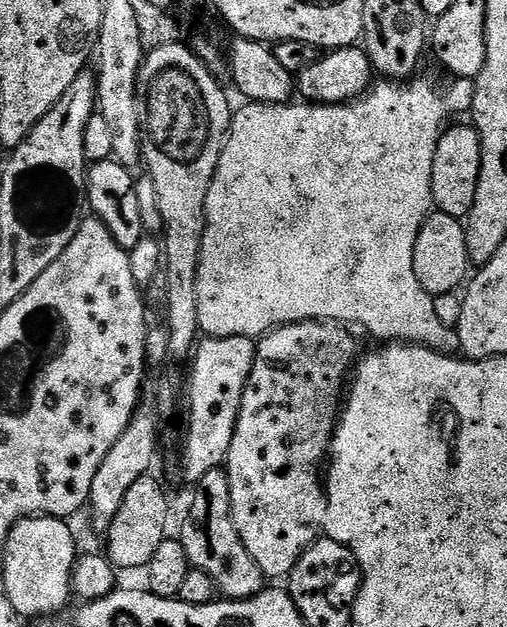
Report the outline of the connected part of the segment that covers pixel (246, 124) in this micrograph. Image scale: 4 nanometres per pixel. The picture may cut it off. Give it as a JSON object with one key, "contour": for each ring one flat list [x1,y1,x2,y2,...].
{"contour":[[459,77,459,78,456,78,456,79,453,79,453,80,452,80,452,81,451,81,451,82,452,82,452,84,451,84,451,85,450,85,450,86,449,86,449,88,448,88,448,90,446,90,446,91,444,91,444,92,443,92,443,94,442,94,442,93,440,93,440,92,439,92,439,90,438,90,438,89,436,89,436,88,435,88,435,86,434,86,434,85,432,85,432,84,431,84,431,82,430,82,430,81,428,81,428,80,412,80,412,81,411,81,411,80,412,80,412,79,409,79,409,80,408,80,408,81,407,81,407,82,404,82,404,83,408,83,408,82,409,82,409,84,404,84,404,83,400,83,400,82,380,82,380,83,384,83,384,84,379,84,379,82,376,82,376,83,373,83,373,84,372,84,372,85,371,85,371,87,369,87,369,89,368,89,368,91,367,91,367,93,366,93,366,94,365,94,365,95,363,95,363,96,357,96,357,97,356,97,356,99,354,99,354,100,345,100,345,101,344,101,344,103,342,103,342,104,321,104,321,103,319,103,319,102,299,102,299,103,300,103,300,104,296,104,296,103,297,103,297,102,289,102,289,103,287,103,287,104,258,104,258,103,251,103,251,102,248,102,248,103,245,103,245,104,244,104,244,106,245,106,245,108,239,108,239,107,237,107,237,108,236,108,236,109,235,109,235,112,234,112,234,115,233,115,233,117,232,117,232,126,231,126,231,128,229,128,229,129,228,129,228,138,227,138,227,140,225,140,225,142,224,142,224,149,223,149,223,150,222,150,222,154,221,154,221,155,220,155,220,157,219,157,219,158,218,158,218,170,214,170,214,178,213,178,213,179,212,179,212,181,211,181,211,182,210,182,210,194,206,194,206,230,205,230,205,231,204,231,204,237,203,237,203,238,202,238,202,254,201,254,201,255,200,255,200,261,199,261,199,262,198,262,198,322,199,322,199,323,200,323,200,330,201,330,201,333,203,333,203,335,204,335,204,336,205,336,205,337,209,337,209,336,219,336,219,337,220,337,220,338,230,338,230,337,231,337,231,336,251,336,251,337,253,337,253,338,259,338,259,337,262,337,262,336,264,336,264,335,266,335,266,334,267,334,267,332,271,332,271,331,272,331,272,329,273,329,273,328,278,328,278,327,280,327,280,325,281,325,281,324,297,324,297,323,298,323,298,322,302,322,302,321,303,321,303,320,327,320,327,321,329,321,329,322,335,322,335,323,337,323,337,324,339,324,339,325,341,325,341,326,353,326,353,325,352,325,352,324,357,324,357,326,358,326,358,327,360,327,360,328,368,328,368,332,369,332,369,334,370,334,370,335,372,335,372,336,377,336,377,338,378,338,378,339,380,339,380,340,377,340,377,341,380,341,380,342,399,342,399,343,402,343,402,344,422,344,422,345,424,345,424,347,425,347,425,348,432,348,432,349,434,349,434,350,435,350,435,352,447,352,447,353,449,353,449,354,456,354,456,353,459,353,459,352,460,352,460,334,459,334,459,332,457,332,457,331,456,331,456,329,455,329,455,328,447,328,447,327,446,327,446,326,444,326,444,325,443,325,443,324,442,324,442,321,441,321,441,319,439,319,439,318,438,318,438,315,437,315,437,311,435,311,435,310,434,310,434,300,433,300,433,297,432,297,432,296,431,296,431,295,430,295,430,293,428,293,428,292,427,292,427,291,426,291,426,290,422,290,422,285,420,285,420,284,419,284,419,282,418,282,418,277,417,277,417,276,416,276,416,275,415,275,415,274,414,274,414,242,418,242,418,230,419,230,419,229,420,229,420,227,421,227,421,226,422,226,422,222,423,222,423,221,424,221,424,220,425,220,425,218,426,218,426,217,427,217,427,216,428,216,428,214,429,214,429,212,431,212,431,211,433,211,433,208,434,208,434,205,433,205,433,203,432,203,432,170,431,170,431,167,428,167,428,166,424,166,424,168,404,168,404,155,406,155,406,154,407,154,407,152,409,152,409,154,410,154,410,155,412,155,412,156,420,156,420,155,422,155,422,154,423,154,423,152,424,152,424,155,425,155,425,154,430,154,430,153,432,153,432,152,433,152,433,151,434,151,434,149,436,149,436,141,437,141,437,139,438,139,438,127,437,127,437,128,436,128,436,123,438,123,438,122,439,122,439,120,440,120,440,119,442,119,442,118,443,118,443,117,444,117,444,116,445,116,445,115,446,115,446,114,462,114,462,113,464,113,464,115,465,115,465,114,466,114,466,113,469,113,469,112,470,112,470,111,471,111,471,109,472,109,472,106,473,106,473,98,474,98,474,90,475,90,475,89,476,89,476,85,475,85,475,81,474,81,474,80,473,80,473,79,470,79,470,78,469,78,469,77]]}

